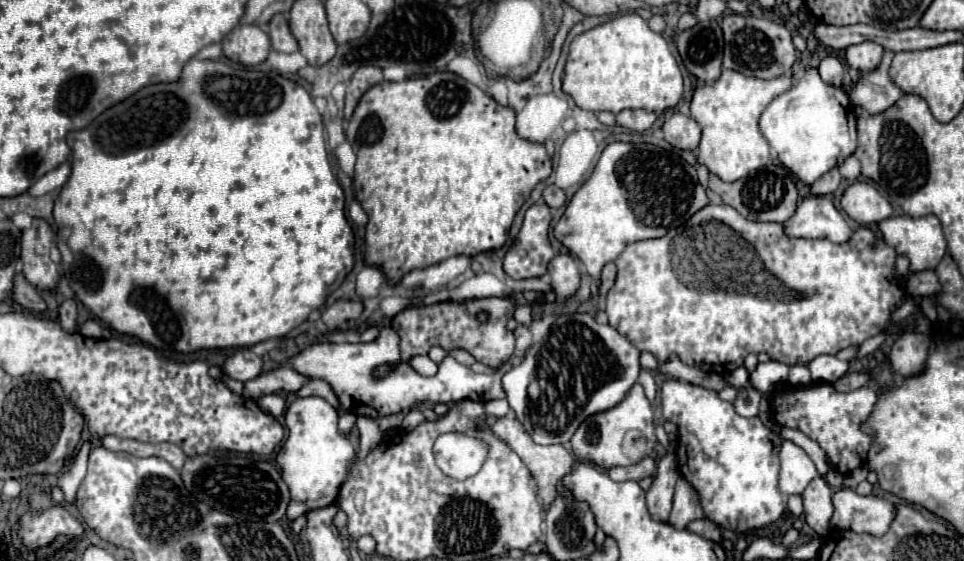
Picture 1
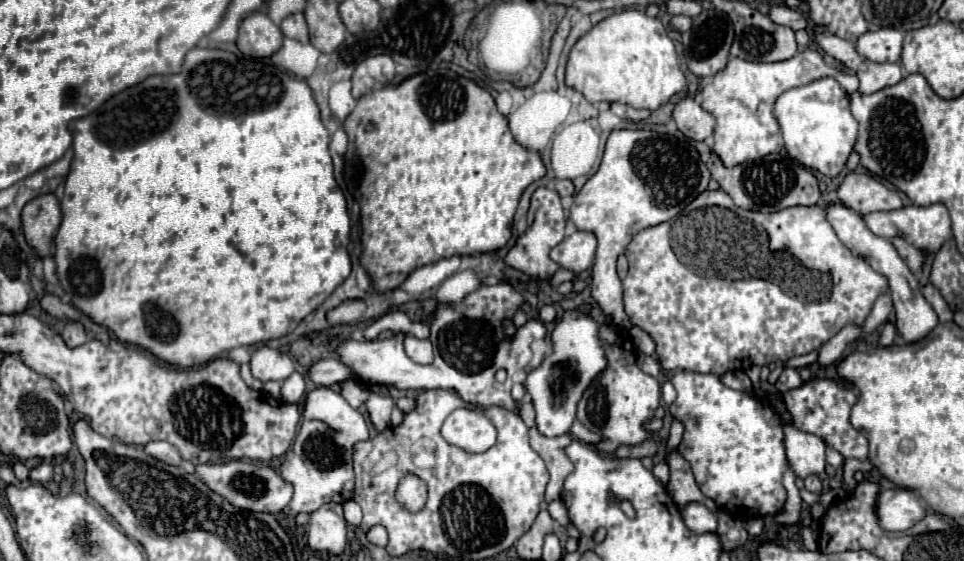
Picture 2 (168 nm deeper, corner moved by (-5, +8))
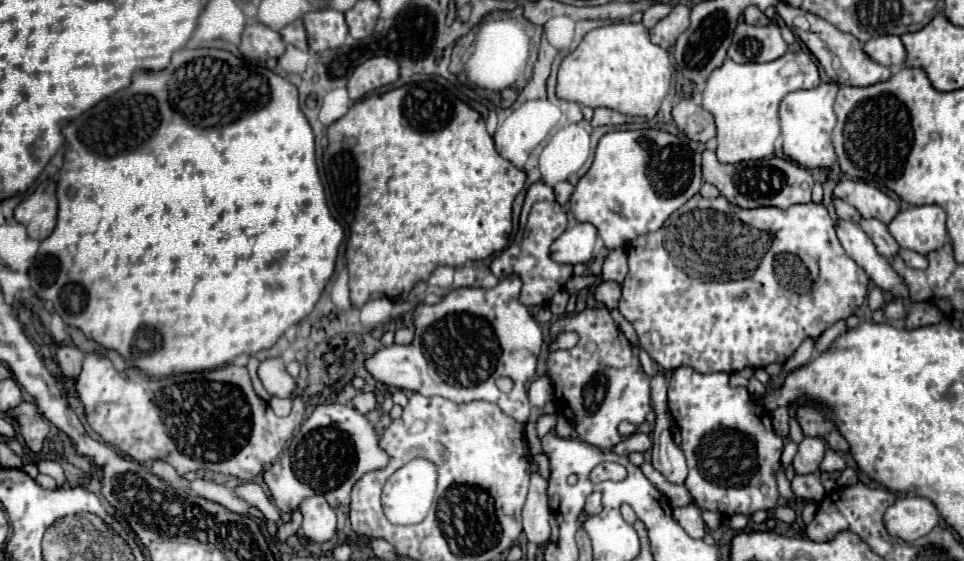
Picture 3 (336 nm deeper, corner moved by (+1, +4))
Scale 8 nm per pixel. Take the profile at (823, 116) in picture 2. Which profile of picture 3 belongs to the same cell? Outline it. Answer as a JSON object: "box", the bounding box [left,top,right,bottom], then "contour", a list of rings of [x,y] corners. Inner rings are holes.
{"box":[780,82,838,168],"contour":[[[824,82],[812,90],[798,90],[788,94],[780,104],[780,122],[784,138],[784,154],[798,162],[802,168],[830,168],[836,162],[836,152],[830,142],[836,116],[832,110],[838,86]]]}

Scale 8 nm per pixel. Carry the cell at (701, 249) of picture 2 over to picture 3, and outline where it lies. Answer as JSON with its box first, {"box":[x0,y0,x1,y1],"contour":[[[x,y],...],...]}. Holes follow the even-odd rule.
{"box":[620,194,870,374],"contour":[[[696,194],[666,220],[662,230],[648,232],[648,234],[632,240],[628,254],[630,254],[628,256],[630,272],[628,272],[626,280],[622,282],[620,314],[634,326],[634,330],[638,330],[640,346],[650,354],[650,358],[654,358],[654,362],[662,370],[676,370],[680,366],[690,366],[690,368],[706,374],[706,372],[740,372],[746,366],[764,368],[772,362],[784,364],[792,356],[792,352],[796,352],[796,348],[800,346],[800,342],[804,338],[808,338],[808,336],[816,338],[826,328],[830,328],[836,320],[848,318],[850,314],[854,314],[862,306],[864,294],[868,294],[868,282],[870,282],[866,272],[852,258],[848,258],[842,244],[838,242],[836,230],[834,230],[834,220],[830,218],[828,210],[814,202],[798,204],[798,206],[786,208],[786,210],[782,210],[782,208],[736,208],[736,204],[728,202],[724,196],[704,198],[704,196]],[[766,230],[772,238],[768,252],[766,252],[766,238],[764,238]]]}

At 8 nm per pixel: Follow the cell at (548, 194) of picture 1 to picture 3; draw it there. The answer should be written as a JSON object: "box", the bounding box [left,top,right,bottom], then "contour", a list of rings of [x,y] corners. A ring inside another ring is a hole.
{"box":[554,182,574,204],"contour":[[[560,182],[560,184],[554,186],[554,192],[556,192],[556,200],[558,200],[560,204],[566,204],[566,202],[570,200],[572,192],[574,192],[574,186],[572,186],[570,182]]]}

